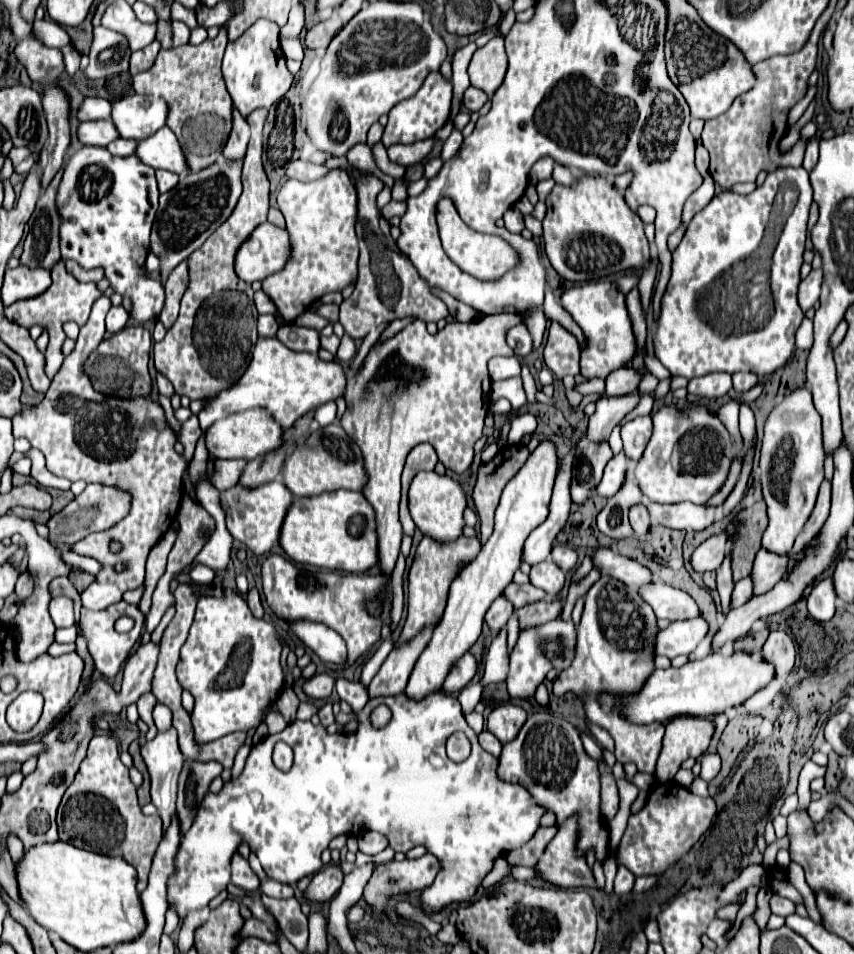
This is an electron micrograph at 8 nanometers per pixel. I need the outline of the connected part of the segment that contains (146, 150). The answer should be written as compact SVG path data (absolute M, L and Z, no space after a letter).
M164 126L160 132L154 132L152 136L138 140L136 152L134 152L144 164L152 168L170 170L174 174L188 174L188 164L184 160L184 154L180 150L180 144L174 136L174 132Z

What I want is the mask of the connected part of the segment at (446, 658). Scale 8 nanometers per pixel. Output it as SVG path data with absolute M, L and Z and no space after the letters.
M542 442L528 458L528 462L522 466L522 470L508 482L508 486L502 492L500 504L496 508L496 522L494 532L488 538L488 542L482 546L476 560L472 560L464 572L460 572L454 582L450 584L448 592L448 604L444 610L444 616L440 624L436 626L432 640L420 654L412 676L406 686L406 694L414 700L424 698L430 692L438 692L452 668L452 664L470 650L470 646L478 640L484 624L484 614L490 608L490 604L502 594L502 590L512 582L514 572L520 568L522 558L522 546L528 534L540 526L548 518L548 504L552 496L552 486L556 480L556 468L558 468L558 456L556 448L550 442Z

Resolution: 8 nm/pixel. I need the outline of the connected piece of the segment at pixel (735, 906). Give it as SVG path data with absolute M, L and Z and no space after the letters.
M746 891L742 892L740 898L737 902L730 903L717 911L717 917L721 917L723 919L728 919L732 922L732 926L734 926L736 920L736 913L739 910L739 905L742 905L746 898Z

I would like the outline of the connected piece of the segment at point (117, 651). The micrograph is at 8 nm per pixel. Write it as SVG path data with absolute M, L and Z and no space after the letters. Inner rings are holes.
M116 602L106 608L106 610L82 610L80 612L80 632L84 638L88 638L88 650L92 652L92 660L96 664L96 670L100 670L104 676L114 678L122 666L122 662L126 660L130 648L140 640L142 634L142 626L144 626L144 614L138 610L136 604L126 604L126 602ZM120 616L130 616L134 618L134 628L128 634L118 634L114 630L114 622Z

